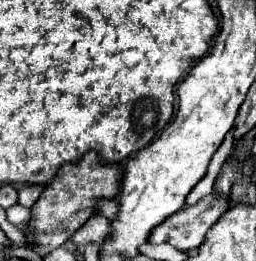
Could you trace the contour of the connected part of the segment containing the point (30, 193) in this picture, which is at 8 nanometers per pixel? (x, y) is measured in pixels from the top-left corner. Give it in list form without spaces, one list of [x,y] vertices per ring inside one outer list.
[[[29,184],[29,186],[21,188],[21,190],[19,190],[19,204],[31,208],[31,206],[37,202],[37,198],[41,196],[43,188],[45,188],[45,184]]]

